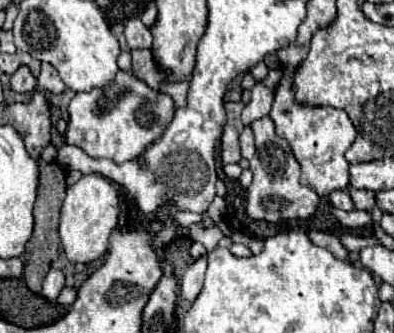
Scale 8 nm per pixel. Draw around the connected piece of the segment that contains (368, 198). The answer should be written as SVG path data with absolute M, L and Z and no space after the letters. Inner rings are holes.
M349 187L349 195L355 203L355 209L363 209L363 211L371 211L375 207L375 193L373 191L359 191Z

